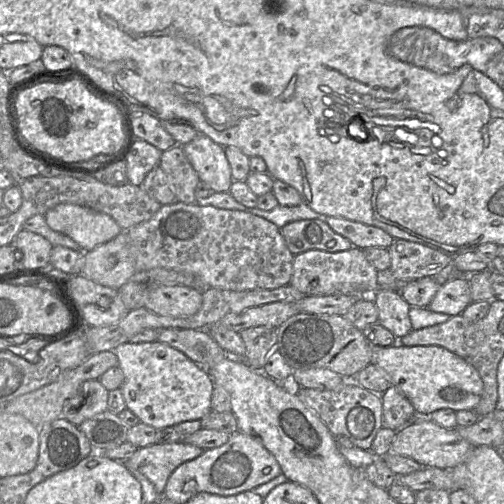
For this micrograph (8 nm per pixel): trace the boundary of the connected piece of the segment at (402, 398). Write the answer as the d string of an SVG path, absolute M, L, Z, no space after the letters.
M391 385L382 395L383 427L397 431L414 416L414 407L408 398Z

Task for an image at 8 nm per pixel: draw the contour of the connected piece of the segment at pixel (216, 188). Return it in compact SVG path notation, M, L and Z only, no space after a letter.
M199 134L182 147L200 181L214 192L229 192L233 178L223 146Z

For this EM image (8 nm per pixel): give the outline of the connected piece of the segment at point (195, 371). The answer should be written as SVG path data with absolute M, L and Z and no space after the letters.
M159 341L141 343L123 343L114 350L118 358L117 366L124 375L120 387L126 408L134 413L140 422L160 430L179 423L200 420L211 409L214 381L206 368L190 360L181 351Z

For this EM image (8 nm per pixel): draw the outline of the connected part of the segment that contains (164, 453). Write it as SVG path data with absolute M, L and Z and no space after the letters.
M183 441L170 444L153 444L138 448L134 455L123 463L129 470L142 473L163 495L168 478L181 464L193 460L204 449Z

